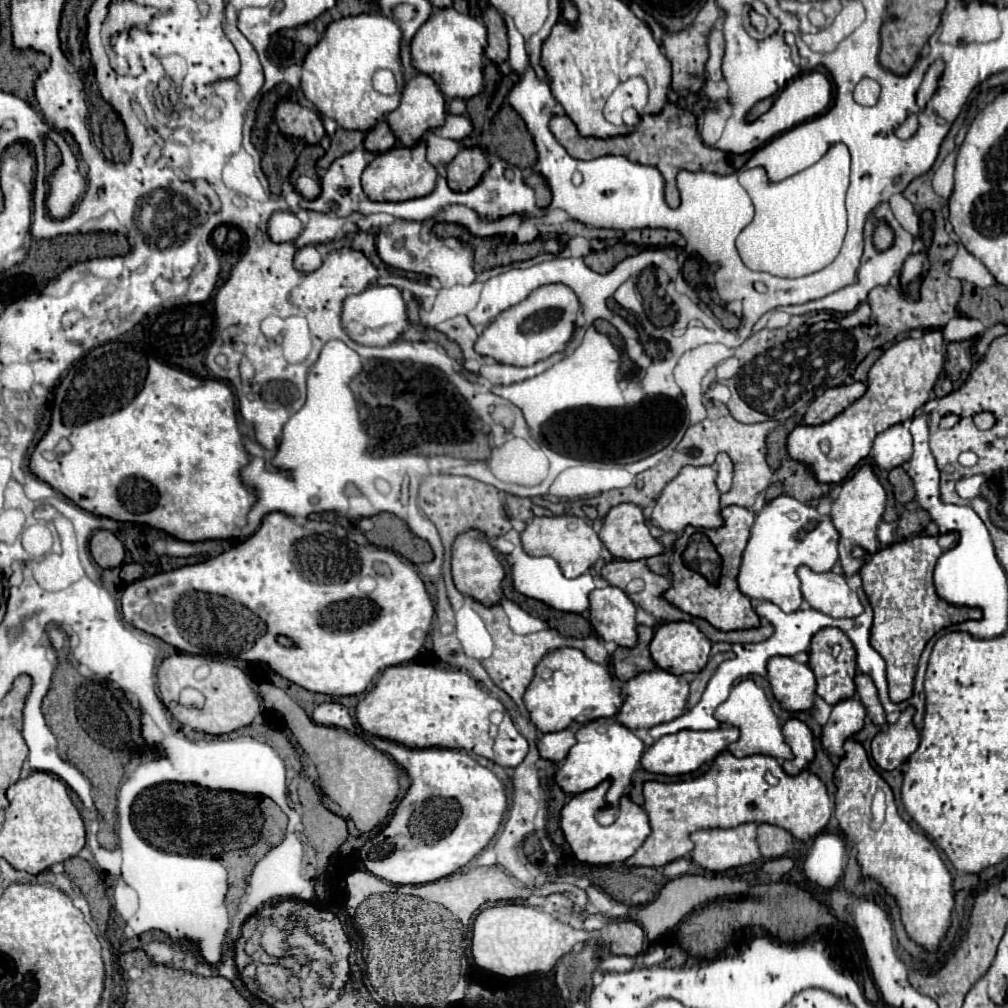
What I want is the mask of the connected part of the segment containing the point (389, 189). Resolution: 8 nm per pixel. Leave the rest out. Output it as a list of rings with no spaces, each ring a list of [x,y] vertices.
[[[418,142],[416,146],[390,148],[388,152],[378,154],[362,174],[362,188],[370,200],[376,202],[404,202],[412,198],[426,196],[436,186],[436,170],[426,160],[426,144]]]

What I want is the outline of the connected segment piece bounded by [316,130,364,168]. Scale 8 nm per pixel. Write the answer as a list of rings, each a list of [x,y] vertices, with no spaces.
[[[336,130],[334,138],[332,138],[332,144],[330,144],[330,150],[328,150],[328,156],[320,158],[316,164],[318,168],[328,168],[330,166],[330,160],[362,146],[364,142],[364,132],[358,132],[358,130],[352,130],[352,132],[344,132],[344,130]]]

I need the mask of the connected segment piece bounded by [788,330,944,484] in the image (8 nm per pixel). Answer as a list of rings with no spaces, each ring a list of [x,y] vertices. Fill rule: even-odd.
[[[926,330],[922,338],[904,338],[892,344],[870,368],[868,390],[862,398],[850,404],[832,422],[822,426],[796,426],[788,434],[788,454],[812,468],[816,478],[824,484],[842,482],[852,468],[870,454],[874,438],[900,422],[910,420],[918,408],[930,400],[932,386],[944,364],[942,330]]]

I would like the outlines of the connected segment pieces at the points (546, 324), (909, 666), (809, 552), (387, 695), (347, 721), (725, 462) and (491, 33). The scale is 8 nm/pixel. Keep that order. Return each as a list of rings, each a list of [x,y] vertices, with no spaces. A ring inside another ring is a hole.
[[[546,284],[534,290],[520,304],[504,310],[476,340],[476,352],[492,356],[502,364],[532,366],[554,352],[562,352],[574,332],[574,322],[580,310],[578,296],[564,284]]]
[[[912,536],[880,548],[858,572],[864,592],[874,610],[870,644],[886,662],[886,680],[892,702],[902,702],[912,696],[912,682],[916,676],[918,658],[924,650],[924,644],[936,632],[950,626],[952,622],[962,622],[968,618],[978,620],[982,616],[980,610],[966,606],[956,606],[954,612],[954,608],[936,594],[932,570],[942,552],[944,550],[938,546],[936,536]]]
[[[782,494],[766,502],[754,520],[750,540],[742,554],[738,588],[748,598],[768,600],[780,606],[784,612],[796,612],[802,602],[796,568],[800,564],[806,564],[816,572],[828,572],[832,570],[836,560],[838,532],[830,516],[822,516],[816,508]]]
[[[400,664],[384,670],[376,686],[358,702],[356,720],[362,730],[400,742],[408,748],[464,748],[500,766],[518,766],[528,754],[526,738],[514,728],[500,700],[486,694],[462,670],[426,664]]]
[[[324,702],[324,704],[320,704],[314,710],[312,720],[316,724],[322,724],[322,726],[338,726],[338,728],[356,732],[356,724],[352,724],[350,712],[342,704],[336,704],[336,702]]]
[[[718,454],[716,456],[716,466],[718,466],[718,478],[716,478],[718,490],[728,492],[730,486],[732,486],[734,474],[734,464],[732,464],[730,456],[728,454]]]
[[[488,6],[482,12],[484,26],[488,30],[488,44],[484,48],[484,56],[492,60],[494,64],[502,64],[508,58],[508,36],[506,36],[506,24],[500,16],[500,12],[492,6]]]

